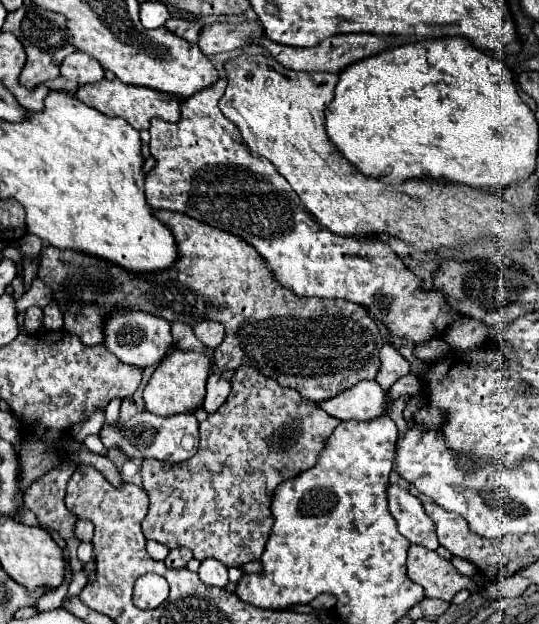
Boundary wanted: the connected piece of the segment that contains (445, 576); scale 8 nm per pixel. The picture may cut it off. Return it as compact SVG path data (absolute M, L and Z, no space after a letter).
M413 544L407 554L407 576L421 584L429 598L441 598L445 602L451 602L459 590L481 590L471 576L459 574L449 560L417 544Z

